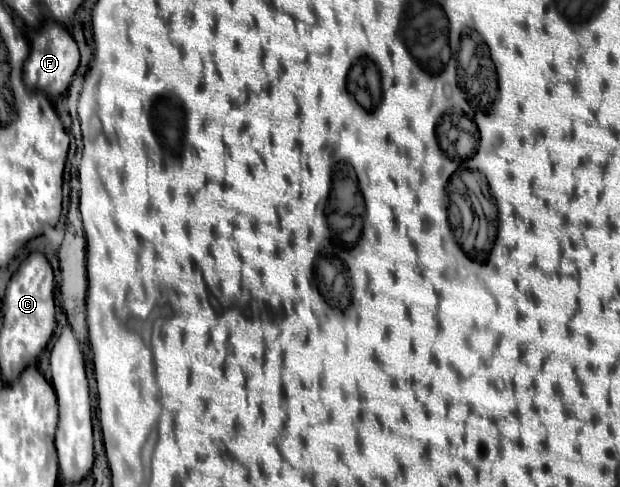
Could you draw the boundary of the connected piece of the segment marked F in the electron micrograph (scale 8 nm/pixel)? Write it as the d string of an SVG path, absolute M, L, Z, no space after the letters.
M43 24L43 28L39 28L39 32L31 40L29 58L23 64L23 82L33 90L45 92L49 98L57 98L69 88L77 64L79 50L67 28L63 28L61 24Z

